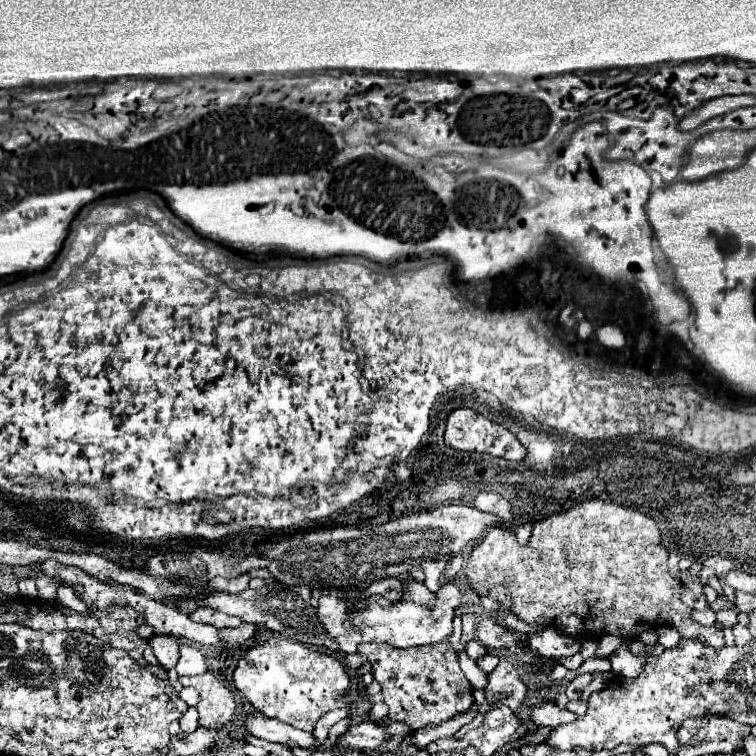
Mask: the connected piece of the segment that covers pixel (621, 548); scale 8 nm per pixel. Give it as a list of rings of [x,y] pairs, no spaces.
[[[590,500],[590,502],[584,502],[584,504],[580,504],[580,506],[574,506],[574,508],[566,510],[566,512],[562,512],[562,514],[554,514],[554,516],[548,516],[548,518],[536,522],[534,528],[532,528],[530,542],[528,542],[526,546],[520,546],[520,544],[518,544],[518,540],[516,540],[516,536],[514,536],[512,530],[510,530],[510,532],[498,530],[498,528],[488,530],[486,538],[470,552],[468,564],[466,564],[466,568],[464,568],[464,576],[470,580],[470,584],[472,584],[472,588],[474,588],[476,594],[490,596],[490,598],[494,598],[494,600],[506,604],[506,606],[510,608],[510,612],[512,612],[518,620],[522,620],[522,622],[526,622],[526,624],[536,624],[536,626],[542,626],[542,628],[550,626],[550,628],[554,628],[558,634],[568,636],[568,638],[586,640],[588,636],[590,636],[590,638],[602,638],[604,634],[610,634],[610,636],[624,638],[624,640],[628,642],[628,640],[632,640],[632,636],[636,638],[638,634],[642,634],[642,632],[646,632],[646,630],[656,630],[656,628],[660,628],[660,626],[674,626],[674,628],[680,632],[682,638],[704,638],[704,640],[706,640],[710,646],[714,646],[714,648],[722,646],[722,644],[724,644],[724,636],[722,636],[722,632],[720,632],[718,628],[714,628],[714,626],[702,626],[702,624],[698,624],[698,622],[692,620],[692,608],[686,606],[686,604],[682,602],[682,598],[680,598],[680,596],[686,592],[686,586],[684,586],[678,578],[674,578],[674,576],[668,572],[666,560],[668,560],[668,552],[666,552],[666,548],[660,544],[658,524],[656,524],[652,518],[644,516],[644,514],[638,512],[638,510],[626,508],[626,506],[608,504],[608,502],[602,502],[602,500]]]

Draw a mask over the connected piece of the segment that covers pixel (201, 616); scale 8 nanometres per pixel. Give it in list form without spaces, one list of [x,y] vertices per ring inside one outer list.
[[[200,606],[196,612],[190,614],[190,618],[194,618],[194,622],[210,624],[210,626],[216,626],[216,628],[236,628],[236,626],[240,626],[244,622],[238,616],[224,614],[224,612],[216,610],[216,608],[210,608],[210,606]]]

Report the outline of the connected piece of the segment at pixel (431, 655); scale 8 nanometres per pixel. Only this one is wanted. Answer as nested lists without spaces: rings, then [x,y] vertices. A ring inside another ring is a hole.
[[[447,637],[438,644],[412,646],[406,650],[382,642],[358,644],[356,654],[364,656],[372,664],[374,680],[382,686],[384,704],[390,708],[390,720],[406,722],[412,730],[418,730],[428,724],[440,724],[474,704],[472,686],[460,670],[459,652],[450,646],[449,639]]]

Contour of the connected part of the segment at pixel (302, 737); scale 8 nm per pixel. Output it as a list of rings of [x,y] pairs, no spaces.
[[[262,714],[248,716],[246,718],[246,728],[252,736],[268,740],[268,742],[282,742],[290,748],[300,746],[300,748],[306,748],[306,750],[322,750],[322,746],[316,742],[316,738],[310,732],[298,730],[290,724],[266,718]]]

